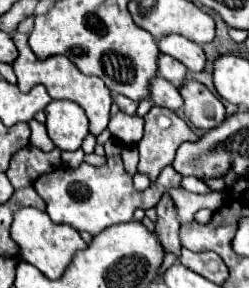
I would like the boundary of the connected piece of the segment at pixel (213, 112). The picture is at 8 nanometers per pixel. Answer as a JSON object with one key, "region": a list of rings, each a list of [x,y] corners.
{"region":[[[186,80],[180,88],[180,94],[184,98],[184,114],[186,120],[200,128],[210,130],[224,122],[226,108],[218,96],[214,96],[204,84],[196,80]]]}

